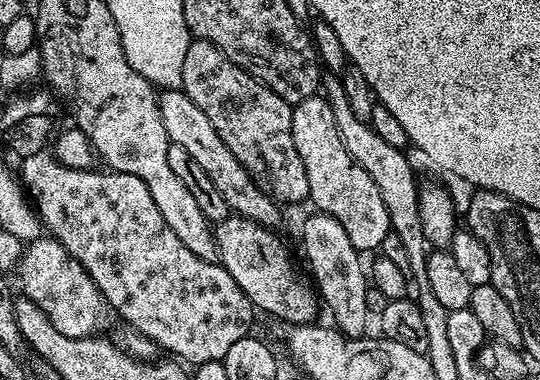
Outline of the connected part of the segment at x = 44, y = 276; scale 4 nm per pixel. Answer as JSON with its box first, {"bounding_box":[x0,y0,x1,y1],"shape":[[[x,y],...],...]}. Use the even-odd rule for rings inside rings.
{"bounding_box":[18,235,110,339],"shape":[[[42,235],[37,241],[25,244],[24,254],[18,266],[19,273],[19,292],[29,297],[40,308],[42,315],[46,315],[46,319],[50,319],[50,323],[54,323],[54,327],[62,331],[62,335],[70,335],[70,339],[99,334],[103,330],[100,328],[107,323],[108,317],[110,318],[108,302],[98,291],[94,279],[85,271],[82,263],[78,263],[78,259],[74,259],[74,255],[70,255],[70,251],[66,251],[66,247],[62,247],[62,243],[51,235]]]}

